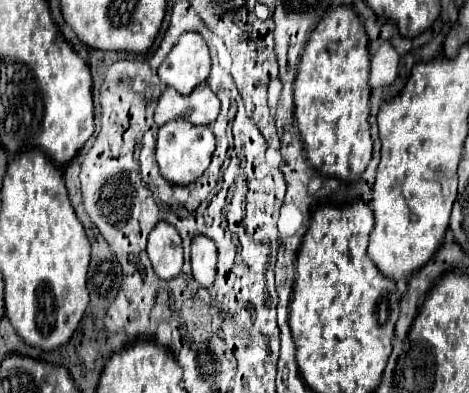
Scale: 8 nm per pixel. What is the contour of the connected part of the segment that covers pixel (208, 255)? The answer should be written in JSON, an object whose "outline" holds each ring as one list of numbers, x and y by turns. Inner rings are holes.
{"outline":[[204,234,192,240,192,272,194,280,204,288,212,286,216,278,216,244]]}

